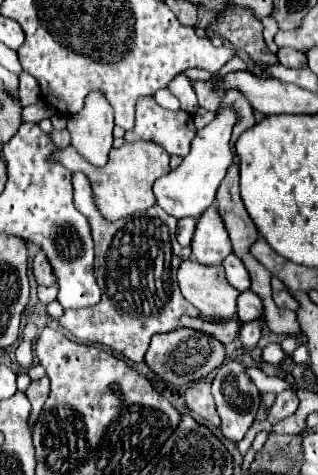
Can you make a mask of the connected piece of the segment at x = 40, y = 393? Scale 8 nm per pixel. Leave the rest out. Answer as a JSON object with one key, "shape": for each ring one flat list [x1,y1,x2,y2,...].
{"shape":[[45,376,45,378,41,378,41,380,35,380,35,382,31,382,31,386,27,388,27,398,29,398,29,402,31,402,31,406,33,406,33,410,31,410,31,416,29,416,29,424,31,426,35,426,35,422,37,422,37,416,39,416,39,412,41,412,41,408,43,408,43,404,45,404,45,400,47,400,47,396,49,396,49,378]]}

